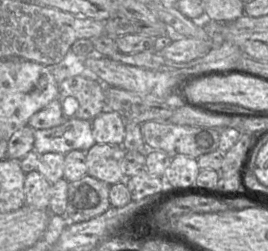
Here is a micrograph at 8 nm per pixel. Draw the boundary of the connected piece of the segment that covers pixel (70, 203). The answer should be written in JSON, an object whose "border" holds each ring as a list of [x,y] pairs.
{"border":[[[88,174],[69,182],[67,208],[64,213],[68,224],[87,221],[106,212],[111,207],[110,186]]]}

